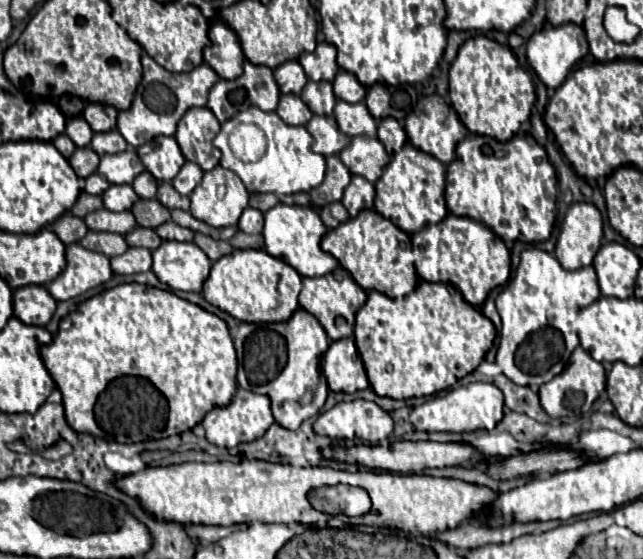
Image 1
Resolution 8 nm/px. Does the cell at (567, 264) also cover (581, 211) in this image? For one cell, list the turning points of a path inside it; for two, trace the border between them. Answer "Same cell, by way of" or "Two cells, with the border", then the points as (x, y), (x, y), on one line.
Same cell, by way of (590, 238)

